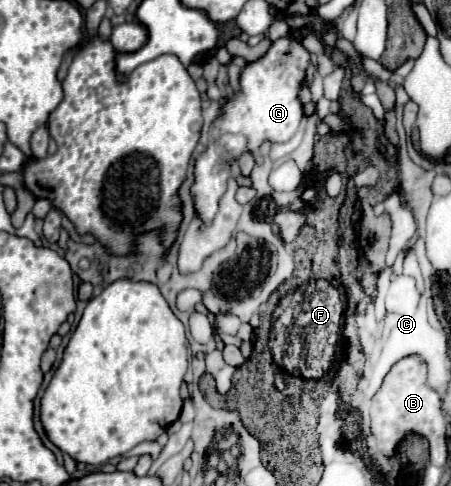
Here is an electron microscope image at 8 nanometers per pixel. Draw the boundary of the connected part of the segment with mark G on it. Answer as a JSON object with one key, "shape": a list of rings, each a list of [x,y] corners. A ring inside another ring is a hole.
{"shape":[[[292,31],[290,37],[278,39],[272,43],[268,53],[260,57],[256,63],[250,63],[248,69],[242,71],[240,85],[242,91],[230,97],[222,109],[222,117],[210,129],[210,145],[196,161],[196,181],[192,187],[192,195],[196,199],[196,211],[200,217],[210,223],[218,211],[218,201],[226,191],[226,179],[230,175],[230,161],[238,159],[242,151],[258,151],[260,143],[272,141],[282,143],[288,141],[304,113],[302,103],[298,101],[300,85],[306,77],[306,67],[310,63],[310,53],[298,41],[298,35]]]}

